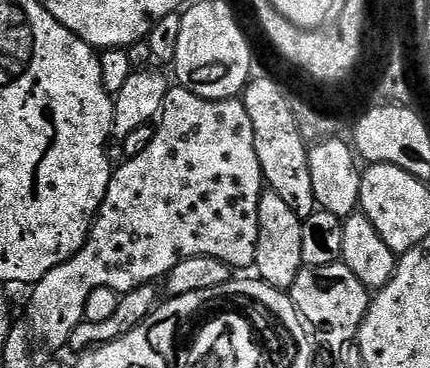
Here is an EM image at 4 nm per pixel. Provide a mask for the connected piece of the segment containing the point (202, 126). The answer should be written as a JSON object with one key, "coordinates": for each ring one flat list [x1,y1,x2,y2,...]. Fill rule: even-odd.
{"coordinates":[[171,86,167,89,163,110,159,113,154,128,155,137,132,160,125,161,120,168,118,165,112,171,107,193,102,206,99,208,99,215,95,217,92,223,91,232,87,236,87,241,83,244,83,249,75,256,68,258,61,266,49,270,49,274,45,274,45,278,41,278,39,283,34,285,32,292,35,293,31,296,31,306,27,310,27,316,31,319,32,326,35,327,36,338,44,340,51,348,59,348,62,344,64,347,70,341,73,330,84,321,85,298,89,298,89,294,93,294,93,290,97,288,112,288,121,294,131,292,134,288,140,288,143,284,158,281,158,276,159,279,166,277,167,273,173,270,173,266,177,266,183,260,188,260,194,256,212,256,231,265,232,269,235,270,239,270,239,268,250,269,254,265,257,238,259,237,259,200,265,191,265,181,261,174,261,166,253,142,253,122,249,122,249,114,245,110,242,99,206,100,197,94,193,94,188,88]]}

